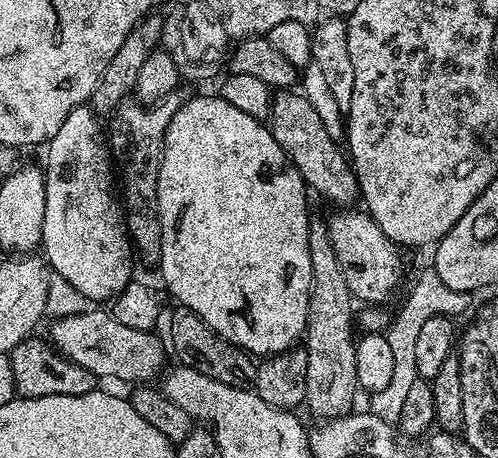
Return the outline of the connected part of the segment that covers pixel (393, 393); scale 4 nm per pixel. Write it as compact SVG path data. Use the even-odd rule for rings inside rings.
M428 267L428 270L413 283L412 290L409 291L408 298L405 299L404 306L400 309L400 314L391 318L386 329L386 336L392 354L394 354L394 372L390 384L384 390L371 394L372 405L370 405L370 411L374 415L378 415L378 419L393 423L399 422L402 403L405 402L410 387L418 379L416 364L414 363L414 346L416 340L418 340L422 323L426 323L426 319L434 319L435 317L455 318L456 313L467 311L468 301L470 301L469 294L459 293L450 287L446 287L442 283L442 279L438 279L435 268L432 267Z

